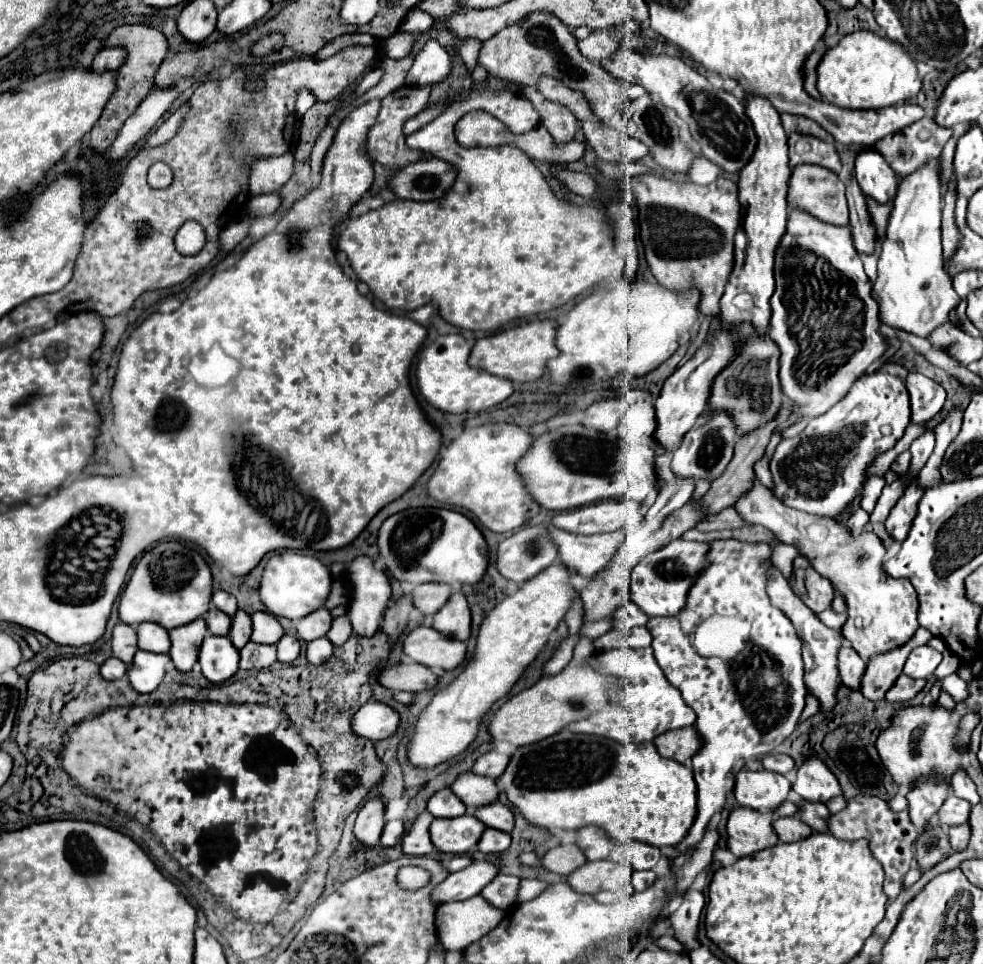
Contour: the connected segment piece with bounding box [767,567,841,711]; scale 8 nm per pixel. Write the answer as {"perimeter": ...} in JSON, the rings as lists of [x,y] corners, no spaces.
{"perimeter":[[[777,567],[767,569],[767,595],[771,599],[771,605],[781,609],[785,613],[785,617],[789,617],[789,621],[797,629],[797,635],[799,635],[799,639],[803,643],[803,663],[805,663],[805,685],[807,685],[807,691],[813,693],[821,701],[821,707],[825,711],[829,711],[833,707],[835,691],[837,691],[837,685],[839,685],[839,673],[837,673],[837,651],[841,647],[839,633],[829,629],[829,627],[825,627],[815,617],[815,613],[801,599],[797,599],[797,595],[789,589],[787,579],[783,577],[783,573],[779,573]]]}

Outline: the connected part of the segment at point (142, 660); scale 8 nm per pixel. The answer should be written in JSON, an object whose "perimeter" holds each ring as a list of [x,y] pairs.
{"perimeter":[[[137,651],[133,665],[127,669],[127,677],[135,691],[151,693],[163,681],[167,665],[171,663],[169,655],[157,655],[149,651]]]}

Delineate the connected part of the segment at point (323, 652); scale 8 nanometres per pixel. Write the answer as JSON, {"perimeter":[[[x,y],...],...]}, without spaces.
{"perimeter":[[[327,637],[307,645],[307,661],[313,665],[323,665],[325,661],[329,661],[331,655],[333,655],[333,645],[327,641]]]}

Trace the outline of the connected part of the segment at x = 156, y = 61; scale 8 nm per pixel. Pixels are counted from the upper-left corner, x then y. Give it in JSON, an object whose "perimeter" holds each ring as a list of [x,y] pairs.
{"perimeter":[[[123,25],[123,27],[117,27],[109,35],[109,39],[105,41],[105,47],[113,47],[113,45],[125,45],[127,61],[117,73],[117,91],[107,101],[103,117],[95,123],[95,127],[89,133],[89,143],[91,143],[91,147],[95,151],[105,151],[115,141],[115,137],[119,135],[119,129],[123,127],[127,117],[139,107],[139,103],[153,89],[155,73],[157,73],[161,61],[165,59],[165,53],[167,53],[167,47],[169,47],[167,37],[161,31],[157,31],[153,27],[147,27],[147,25]]]}

